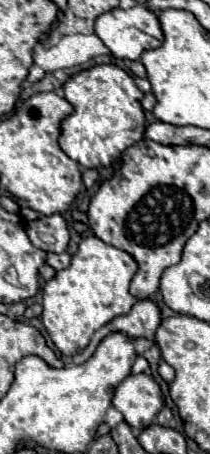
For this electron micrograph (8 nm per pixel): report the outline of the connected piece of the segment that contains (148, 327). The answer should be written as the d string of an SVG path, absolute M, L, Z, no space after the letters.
M151 298L139 300L139 302L133 304L133 308L131 308L127 314L123 314L123 316L115 318L111 324L103 326L103 328L97 332L97 336L91 340L91 344L89 344L83 352L71 356L71 362L73 362L73 364L83 364L83 362L95 352L97 342L99 342L103 336L107 336L109 332L113 332L113 330L127 332L131 338L145 336L145 338L153 340L153 338L155 338L155 330L157 330L159 324L161 324L161 312L159 312L157 304L155 304Z

